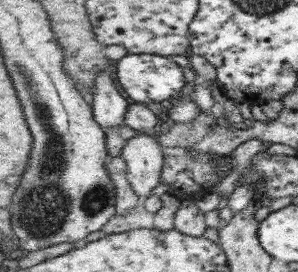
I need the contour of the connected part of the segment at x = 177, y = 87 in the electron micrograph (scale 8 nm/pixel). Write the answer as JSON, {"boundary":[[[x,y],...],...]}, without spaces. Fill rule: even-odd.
{"boundary":[[[148,53],[126,54],[116,62],[115,78],[129,100],[151,106],[151,103],[168,101],[184,91],[184,87],[188,85],[185,70],[169,57]]]}

